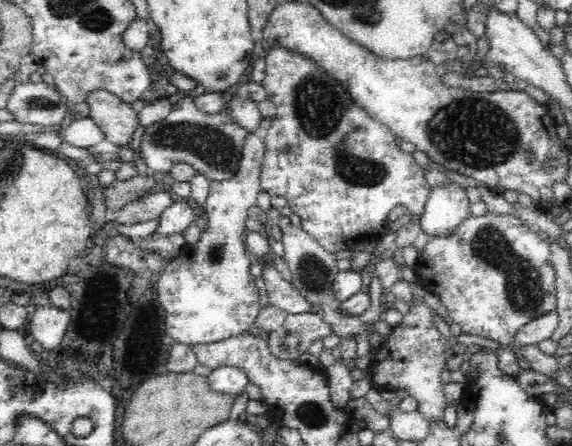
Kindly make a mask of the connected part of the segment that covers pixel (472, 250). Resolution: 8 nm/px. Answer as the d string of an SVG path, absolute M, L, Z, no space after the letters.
M487 212L476 217L468 214L456 227L430 235L426 250L418 260L418 276L421 286L428 292L436 294L447 308L453 322L462 327L465 335L477 335L499 343L500 366L515 376L521 369L516 356L508 347L515 335L535 318L543 317L556 308L556 269L550 262L548 239L542 240L534 229L528 228L514 214L496 215Z

